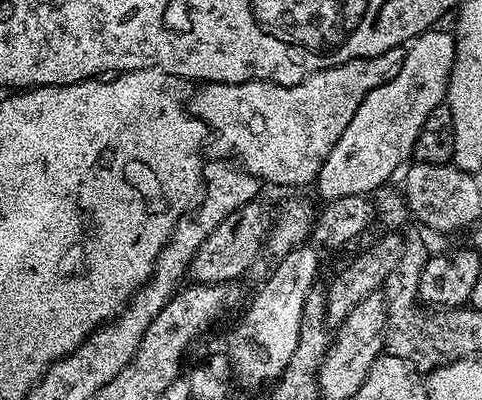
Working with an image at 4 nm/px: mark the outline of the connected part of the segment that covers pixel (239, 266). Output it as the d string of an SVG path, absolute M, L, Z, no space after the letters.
M255 201L236 209L216 229L212 231L208 241L200 245L196 257L190 263L188 272L189 278L195 283L229 283L233 284L264 251L264 244L272 230L272 211L262 204L262 201Z

